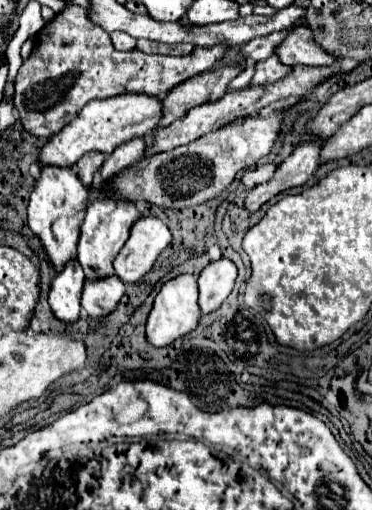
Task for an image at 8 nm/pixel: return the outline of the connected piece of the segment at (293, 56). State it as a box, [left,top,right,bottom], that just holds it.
[276,25,336,67]

